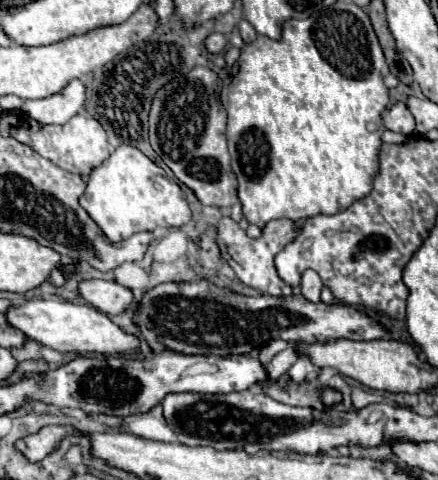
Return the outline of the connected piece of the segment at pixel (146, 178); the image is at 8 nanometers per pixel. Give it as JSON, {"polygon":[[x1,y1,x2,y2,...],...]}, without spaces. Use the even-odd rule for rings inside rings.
{"polygon":[[122,144,114,154,92,170,80,206,102,228,110,242,122,242,136,232,152,232,154,228,180,228,190,222,190,206,180,186,168,180,160,168,138,148]]}

